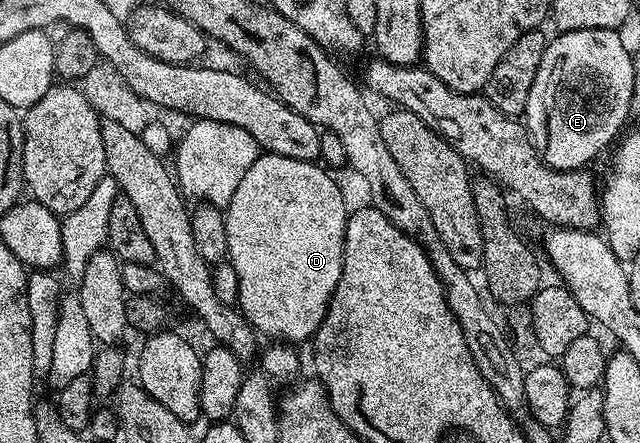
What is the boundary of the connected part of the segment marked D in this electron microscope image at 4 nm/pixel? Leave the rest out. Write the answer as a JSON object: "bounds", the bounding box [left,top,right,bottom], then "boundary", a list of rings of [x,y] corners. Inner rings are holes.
{"bounds":[224,152,348,343],"boundary":[[[263,152],[256,159],[256,163],[252,163],[252,167],[248,167],[248,171],[244,171],[244,179],[240,179],[236,192],[232,194],[229,205],[225,206],[224,209],[226,230],[228,231],[228,251],[226,256],[230,265],[236,267],[236,275],[240,277],[240,295],[238,296],[237,308],[241,309],[243,315],[249,319],[251,326],[259,334],[267,333],[270,339],[277,339],[282,343],[309,342],[313,338],[315,331],[320,327],[320,323],[328,311],[330,296],[336,291],[336,283],[340,283],[348,208],[346,209],[346,201],[342,198],[342,193],[338,190],[337,183],[325,171],[327,172],[321,164],[312,161],[301,161],[284,155]]]}

